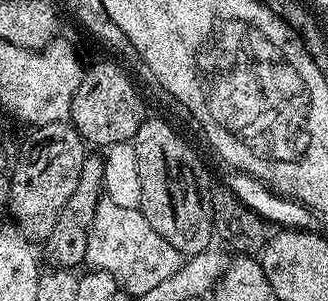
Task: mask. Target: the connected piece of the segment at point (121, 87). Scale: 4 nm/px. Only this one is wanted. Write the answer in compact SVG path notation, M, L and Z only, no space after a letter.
M96 62L85 69L78 84L78 92L72 97L71 123L84 139L96 148L107 148L119 142L132 142L138 128L145 122L144 102L134 83L120 66L112 62Z

